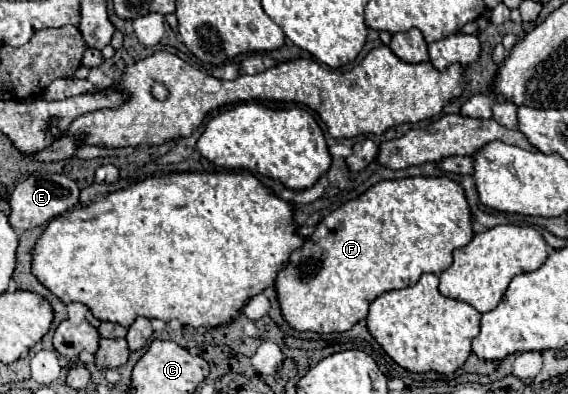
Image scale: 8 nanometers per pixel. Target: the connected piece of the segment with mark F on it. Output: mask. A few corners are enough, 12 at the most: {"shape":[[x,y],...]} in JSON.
{"shape":[[448,177],[384,179],[278,273],[284,319],[342,333],[472,241]]}

